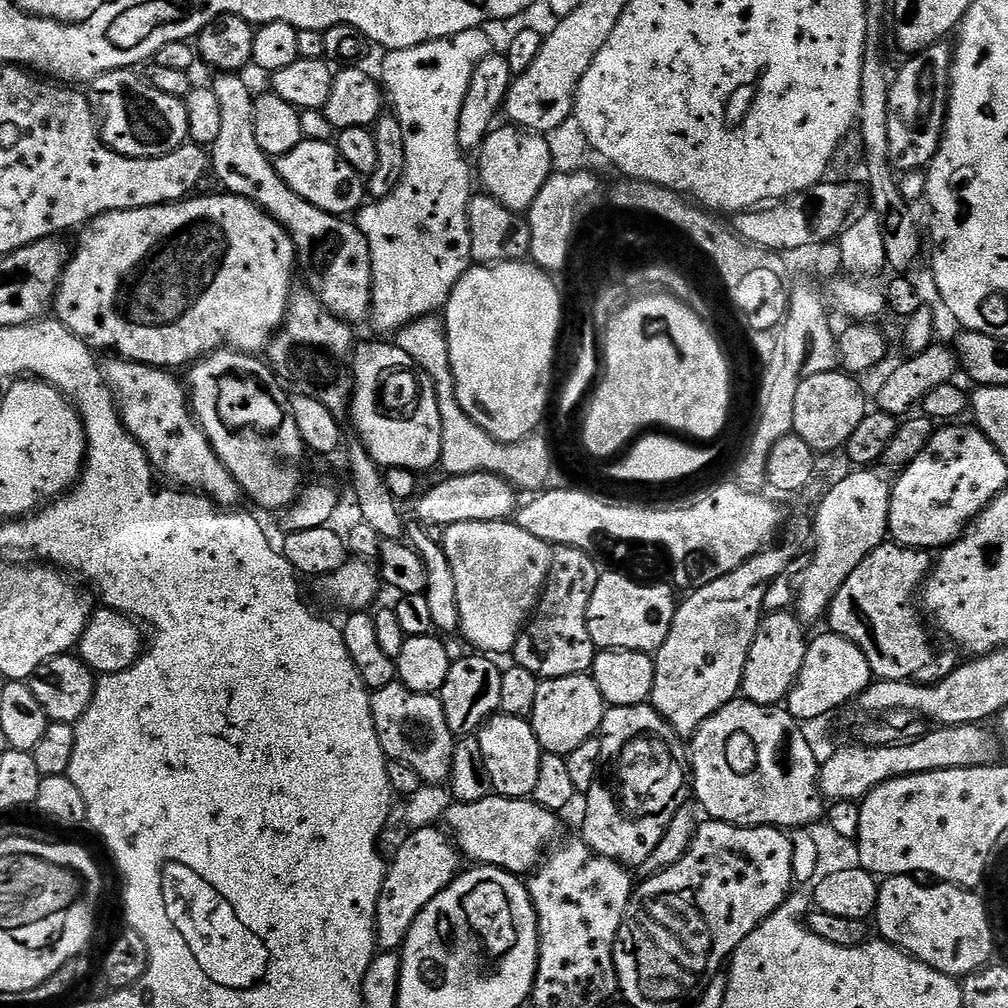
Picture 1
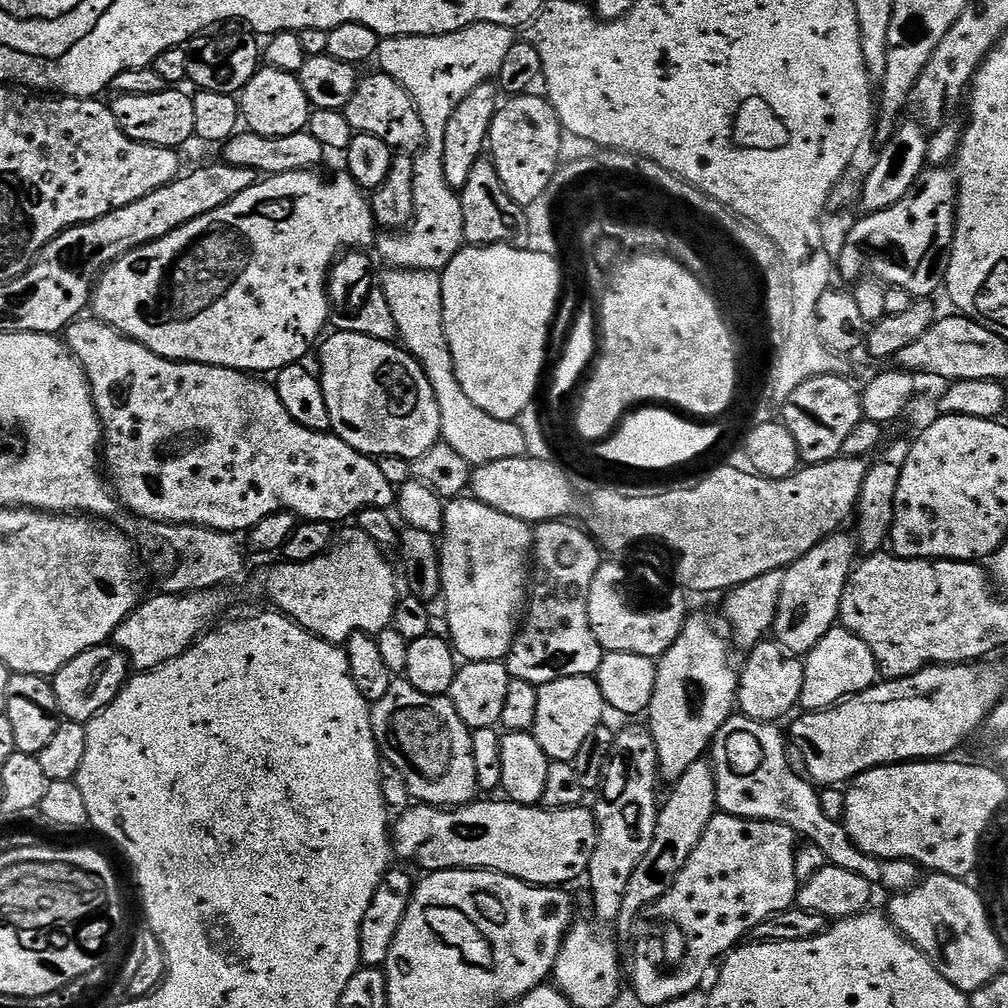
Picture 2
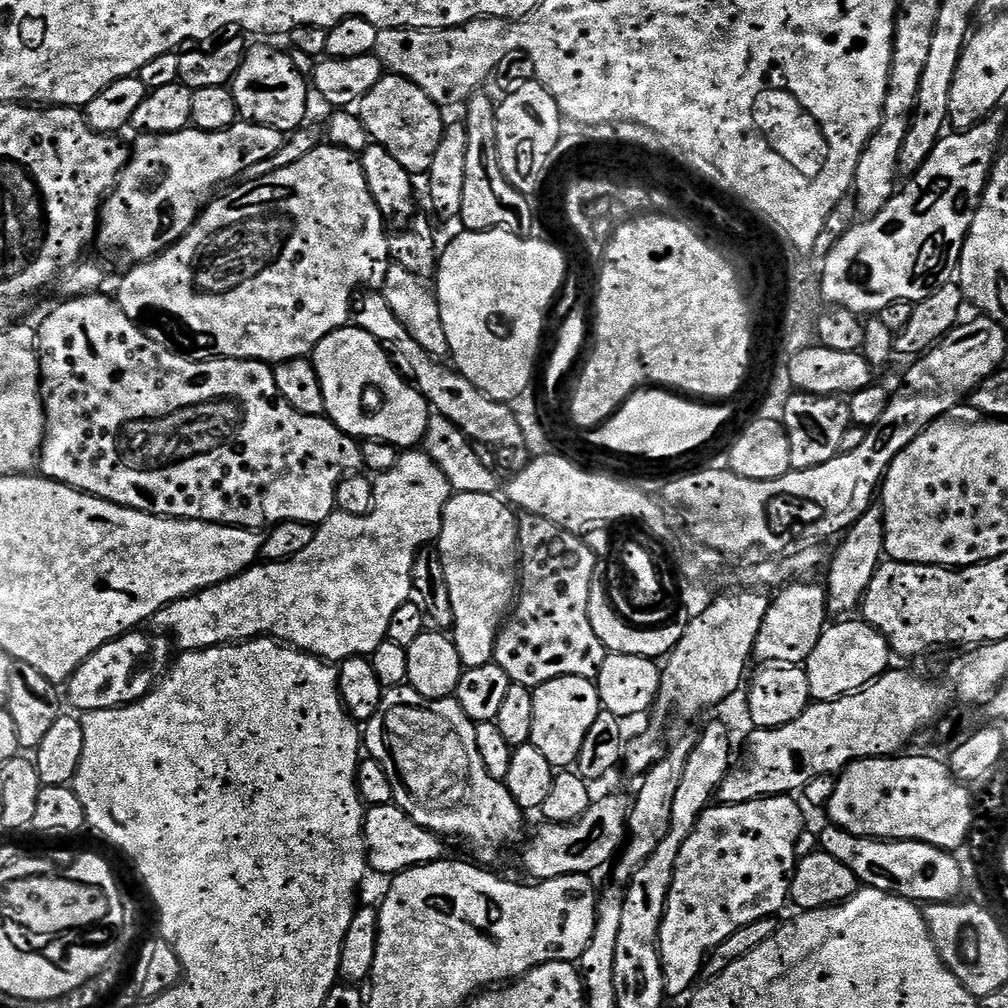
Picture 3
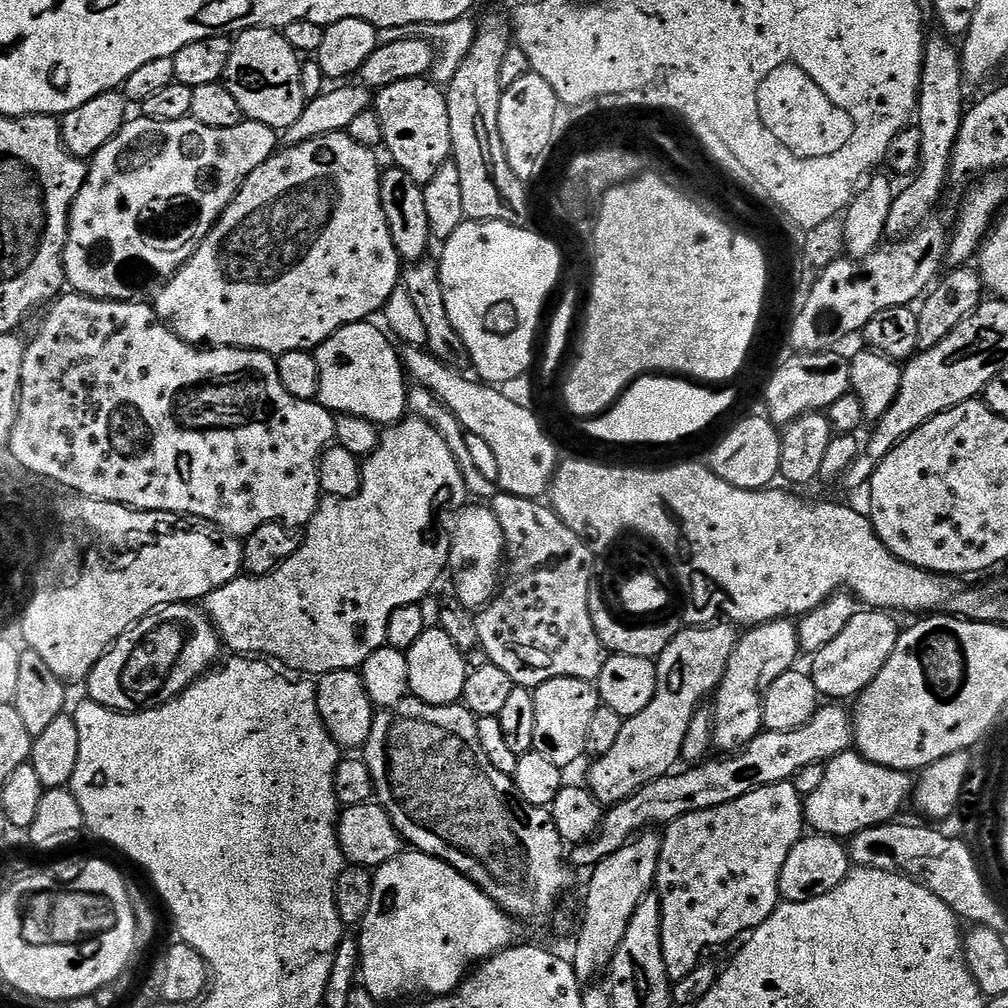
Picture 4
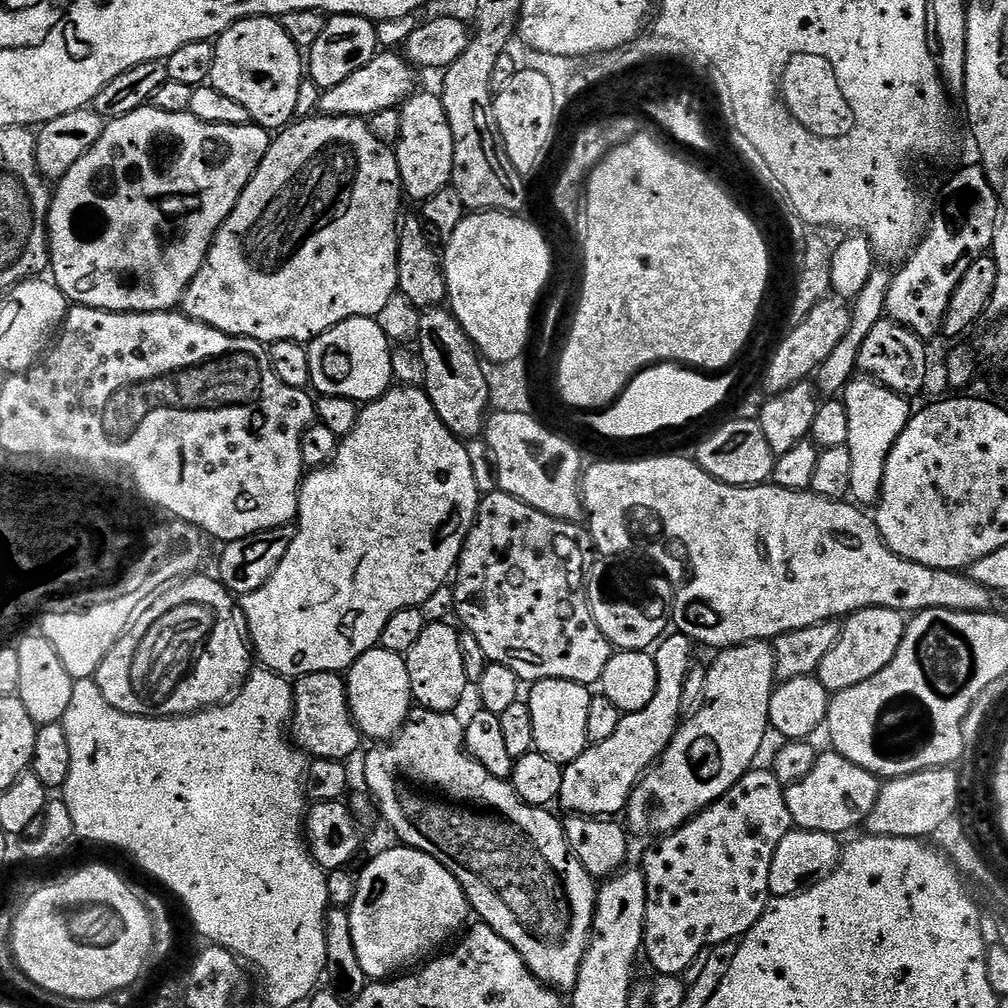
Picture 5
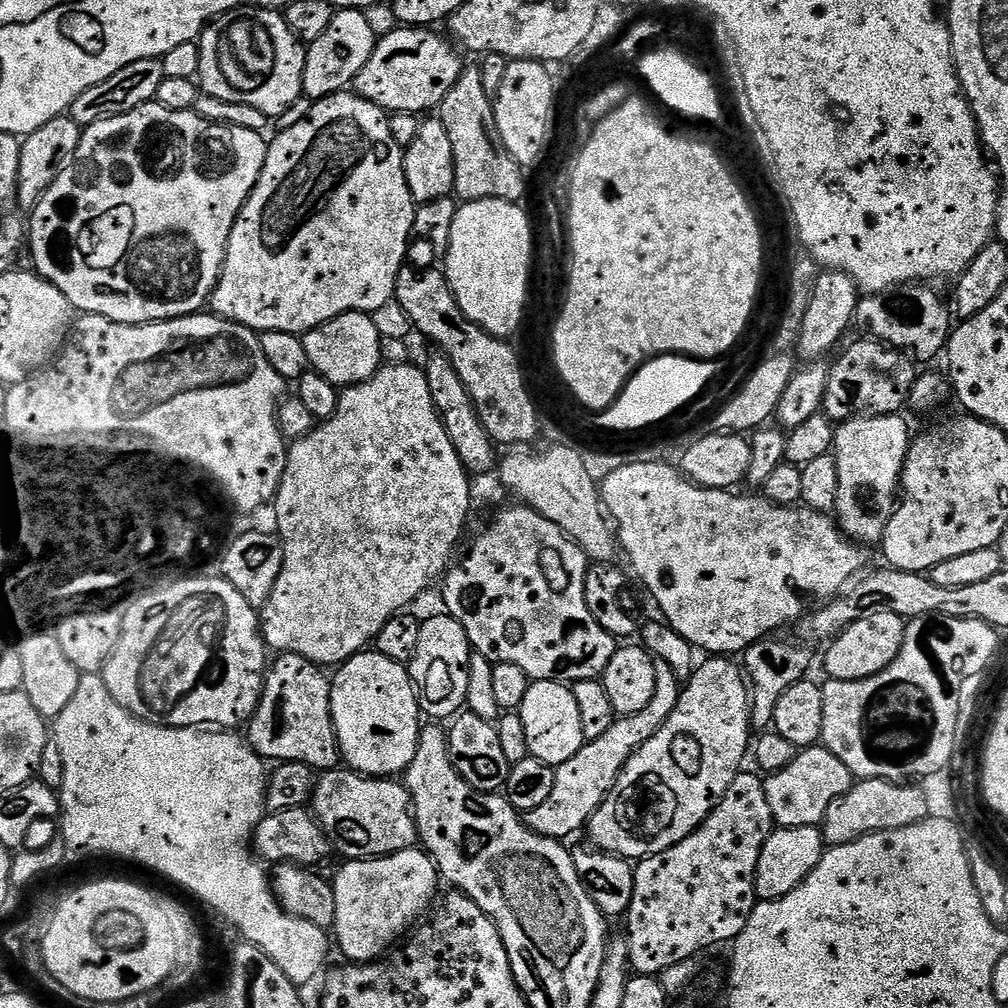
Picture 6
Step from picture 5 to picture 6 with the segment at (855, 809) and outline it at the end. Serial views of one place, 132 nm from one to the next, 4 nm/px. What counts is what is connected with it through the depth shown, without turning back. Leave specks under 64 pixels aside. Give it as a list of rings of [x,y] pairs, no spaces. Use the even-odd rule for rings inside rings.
[[[813,746],[797,751],[794,762],[782,770],[771,773],[764,780],[766,802],[770,802],[770,814],[779,827],[823,825],[824,815],[834,802],[852,789],[854,777],[850,769],[829,748]]]

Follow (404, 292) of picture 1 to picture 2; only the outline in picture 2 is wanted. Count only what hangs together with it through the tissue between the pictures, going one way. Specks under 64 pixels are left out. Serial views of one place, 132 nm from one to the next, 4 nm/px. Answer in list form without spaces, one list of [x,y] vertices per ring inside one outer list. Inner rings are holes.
[[[474,23],[459,32],[447,32],[445,36],[386,36],[381,39],[378,53],[379,71],[394,78],[410,94],[416,109],[420,111],[426,141],[422,150],[417,151],[414,156],[416,165],[412,168],[410,187],[414,194],[415,215],[411,224],[399,234],[382,235],[384,237],[380,240],[380,256],[393,269],[411,268],[414,272],[439,273],[460,253],[460,249],[465,247],[460,197],[457,189],[451,188],[446,182],[446,170],[442,166],[446,122],[460,104],[460,100],[470,94],[470,90],[499,75],[503,59],[515,43],[516,34],[513,29],[490,23]]]

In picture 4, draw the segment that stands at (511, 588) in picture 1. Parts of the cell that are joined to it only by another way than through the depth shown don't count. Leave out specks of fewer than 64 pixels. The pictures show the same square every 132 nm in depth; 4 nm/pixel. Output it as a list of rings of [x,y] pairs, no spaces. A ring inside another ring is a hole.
[[[472,502],[455,513],[450,531],[452,545],[448,555],[447,571],[450,576],[452,572],[455,599],[459,600],[464,608],[479,610],[496,595],[502,580],[502,561],[506,556],[502,526],[498,526],[498,518],[492,513],[491,507]]]

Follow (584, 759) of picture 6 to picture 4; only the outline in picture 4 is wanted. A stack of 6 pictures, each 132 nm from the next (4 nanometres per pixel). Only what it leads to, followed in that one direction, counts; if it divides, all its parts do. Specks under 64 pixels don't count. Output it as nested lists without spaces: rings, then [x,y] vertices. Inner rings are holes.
[[[713,622],[703,626],[684,626],[670,642],[670,646],[666,646],[666,650],[656,660],[656,693],[650,706],[646,706],[646,710],[638,714],[627,717],[622,726],[622,734],[618,734],[617,740],[614,741],[614,747],[607,754],[595,757],[591,761],[592,769],[588,772],[586,784],[601,804],[611,806],[625,800],[643,784],[649,784],[650,781],[671,773],[677,767],[675,764],[681,759],[683,739],[686,738],[691,718],[705,699],[703,696],[707,692],[708,695],[715,693],[719,688],[726,674],[726,666],[730,662],[730,654],[736,648],[737,639],[737,629],[731,623]]]

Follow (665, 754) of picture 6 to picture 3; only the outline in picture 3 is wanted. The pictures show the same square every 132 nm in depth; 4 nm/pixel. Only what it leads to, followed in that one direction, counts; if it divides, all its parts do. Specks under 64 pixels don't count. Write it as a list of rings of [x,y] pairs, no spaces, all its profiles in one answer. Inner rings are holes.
[[[789,582],[779,589],[777,596],[771,597],[766,618],[762,622],[762,630],[758,630],[756,639],[755,659],[769,664],[798,664],[803,665],[809,654],[818,646],[818,638],[822,638],[826,625],[830,620],[828,610],[828,594],[823,583],[800,584],[804,582]]]

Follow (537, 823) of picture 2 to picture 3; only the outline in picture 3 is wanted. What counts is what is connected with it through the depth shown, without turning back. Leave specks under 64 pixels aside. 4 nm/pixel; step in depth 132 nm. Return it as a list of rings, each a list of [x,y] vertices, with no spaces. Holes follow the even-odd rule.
[[[604,796],[593,799],[592,805],[572,824],[541,823],[536,833],[523,845],[524,868],[533,881],[553,880],[563,876],[586,876],[596,871],[621,851],[628,831],[629,797]],[[395,803],[374,804],[364,816],[364,844],[368,848],[368,866],[373,873],[381,872],[385,878],[391,878],[408,868],[417,868],[423,864],[433,864],[445,855],[445,841],[435,832],[426,830],[414,822]]]

